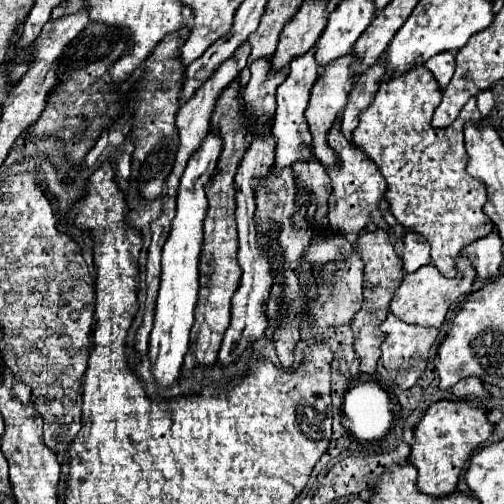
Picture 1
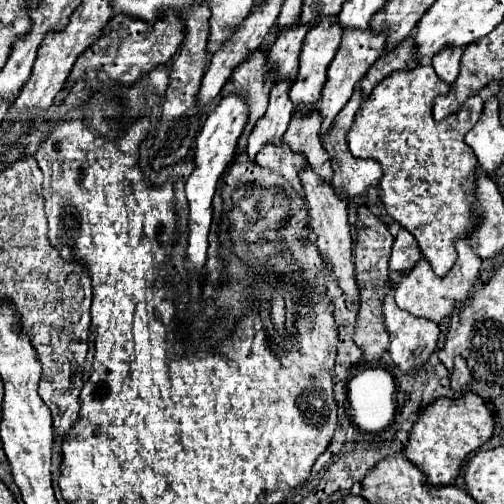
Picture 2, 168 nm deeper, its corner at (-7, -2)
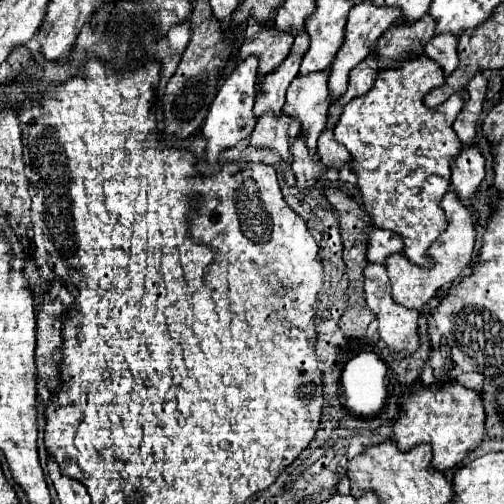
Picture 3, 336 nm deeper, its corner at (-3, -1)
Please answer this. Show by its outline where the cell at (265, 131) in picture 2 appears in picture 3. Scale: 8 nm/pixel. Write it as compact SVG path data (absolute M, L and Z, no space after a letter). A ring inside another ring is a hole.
M298 33L288 57L280 63L280 69L276 69L276 73L268 73L268 77L260 81L260 93L256 95L256 103L254 103L256 117L260 117L266 111L272 113L282 111L286 89L292 83L292 79L298 75L300 57L304 57L304 49L308 49L308 33Z

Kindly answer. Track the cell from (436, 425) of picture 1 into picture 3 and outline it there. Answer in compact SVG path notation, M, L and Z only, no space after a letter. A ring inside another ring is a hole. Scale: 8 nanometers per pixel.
M458 381L448 385L414 385L408 387L400 399L400 417L394 423L394 443L400 451L410 451L420 443L432 445L432 467L446 471L456 467L466 453L476 449L484 437L484 405L474 389L466 389Z

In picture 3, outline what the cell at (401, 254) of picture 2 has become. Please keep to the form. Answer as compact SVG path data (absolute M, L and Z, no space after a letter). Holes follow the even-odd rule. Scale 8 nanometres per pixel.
M372 229L372 231L366 231L366 235L368 235L366 257L370 263L384 263L388 255L402 251L402 239L394 231Z

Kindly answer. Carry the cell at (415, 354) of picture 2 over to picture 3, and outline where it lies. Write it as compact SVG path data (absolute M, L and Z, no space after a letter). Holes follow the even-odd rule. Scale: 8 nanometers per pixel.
M368 263L364 269L364 293L366 293L366 303L372 309L372 313L378 319L378 331L382 341L398 353L414 353L420 345L420 337L418 337L418 311L416 309L408 309L398 305L392 295L390 295L390 281L388 281L388 273L384 265L376 265L376 263Z

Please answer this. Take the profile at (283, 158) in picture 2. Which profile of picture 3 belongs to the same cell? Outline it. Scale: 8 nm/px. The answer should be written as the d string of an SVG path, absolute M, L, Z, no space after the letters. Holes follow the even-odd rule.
M266 113L266 117L258 117L258 125L250 135L250 143L254 147L274 149L284 161L292 161L290 145L298 135L300 121L296 121L296 117L288 117L284 113L282 117L272 117L272 113Z

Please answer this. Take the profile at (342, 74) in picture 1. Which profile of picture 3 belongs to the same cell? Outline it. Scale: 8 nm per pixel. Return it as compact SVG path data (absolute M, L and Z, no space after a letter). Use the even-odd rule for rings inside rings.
M360 1L360 5L354 5L350 9L350 15L348 15L348 23L346 23L346 41L342 45L342 49L338 51L338 55L334 57L332 61L332 73L330 73L330 91L332 91L332 99L338 99L340 95L346 93L346 87L348 87L348 73L360 63L364 61L370 51L374 49L378 37L400 17L400 9L392 9L392 7L376 7L372 1Z

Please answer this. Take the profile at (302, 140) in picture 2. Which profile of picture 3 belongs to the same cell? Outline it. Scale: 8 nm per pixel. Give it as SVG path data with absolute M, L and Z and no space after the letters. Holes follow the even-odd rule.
M330 69L312 73L312 77L296 77L288 87L286 105L282 109L286 115L296 115L302 121L302 133L312 153L316 153L316 141L326 127L326 115L332 101L328 75Z

